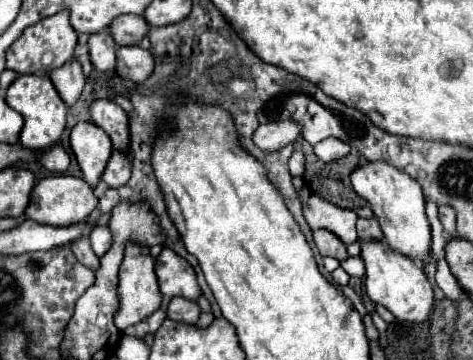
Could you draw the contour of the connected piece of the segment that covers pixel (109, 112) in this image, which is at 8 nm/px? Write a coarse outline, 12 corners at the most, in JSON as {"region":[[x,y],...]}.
{"region":[[110,99],[92,103],[92,121],[130,157],[126,111]]}

